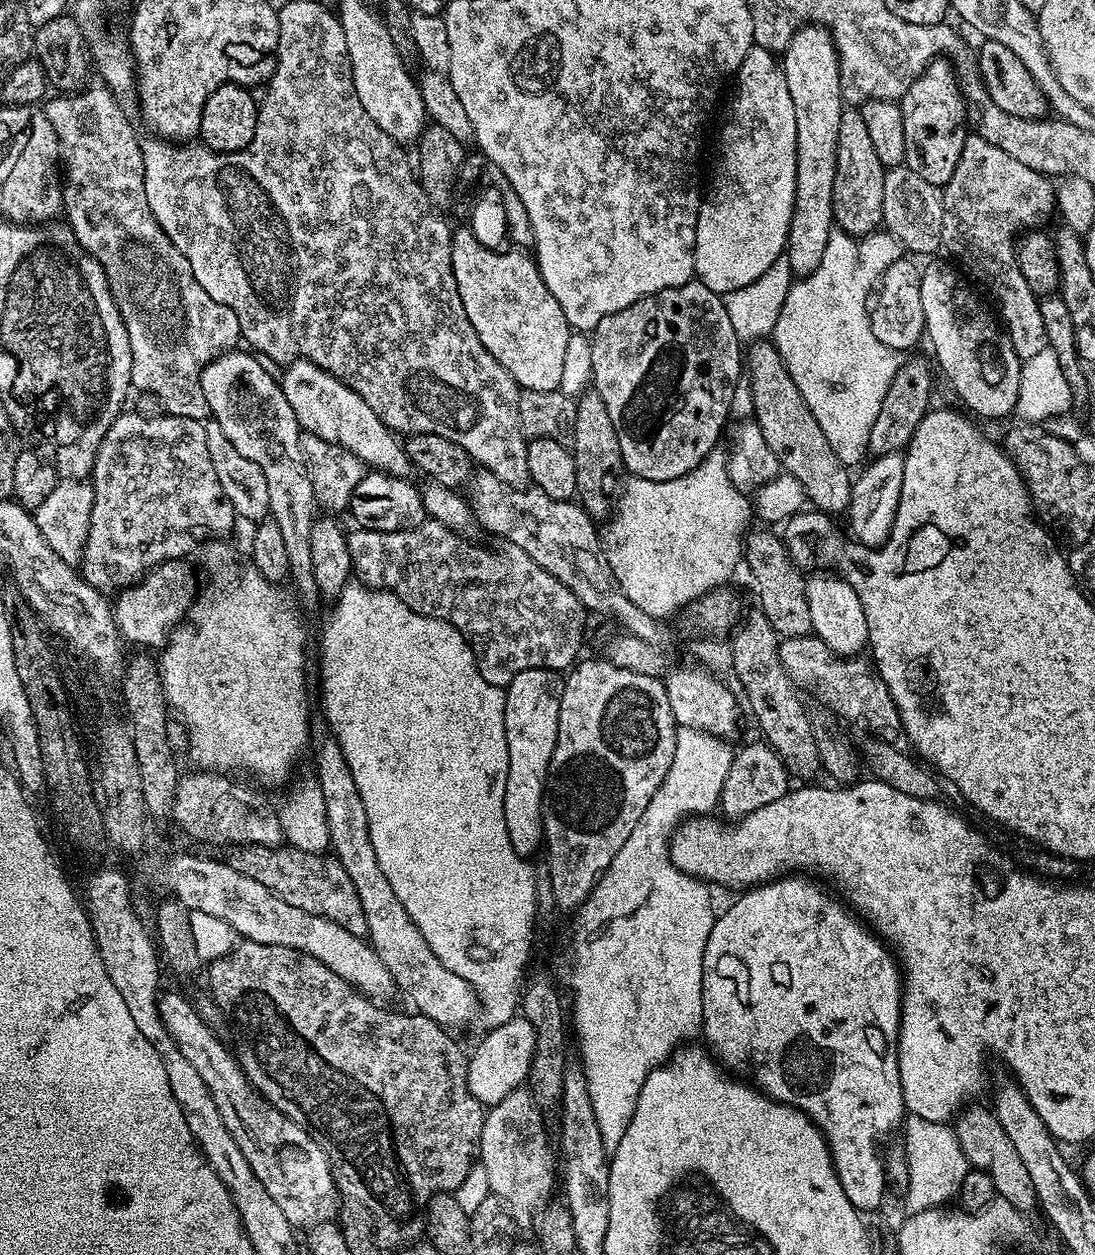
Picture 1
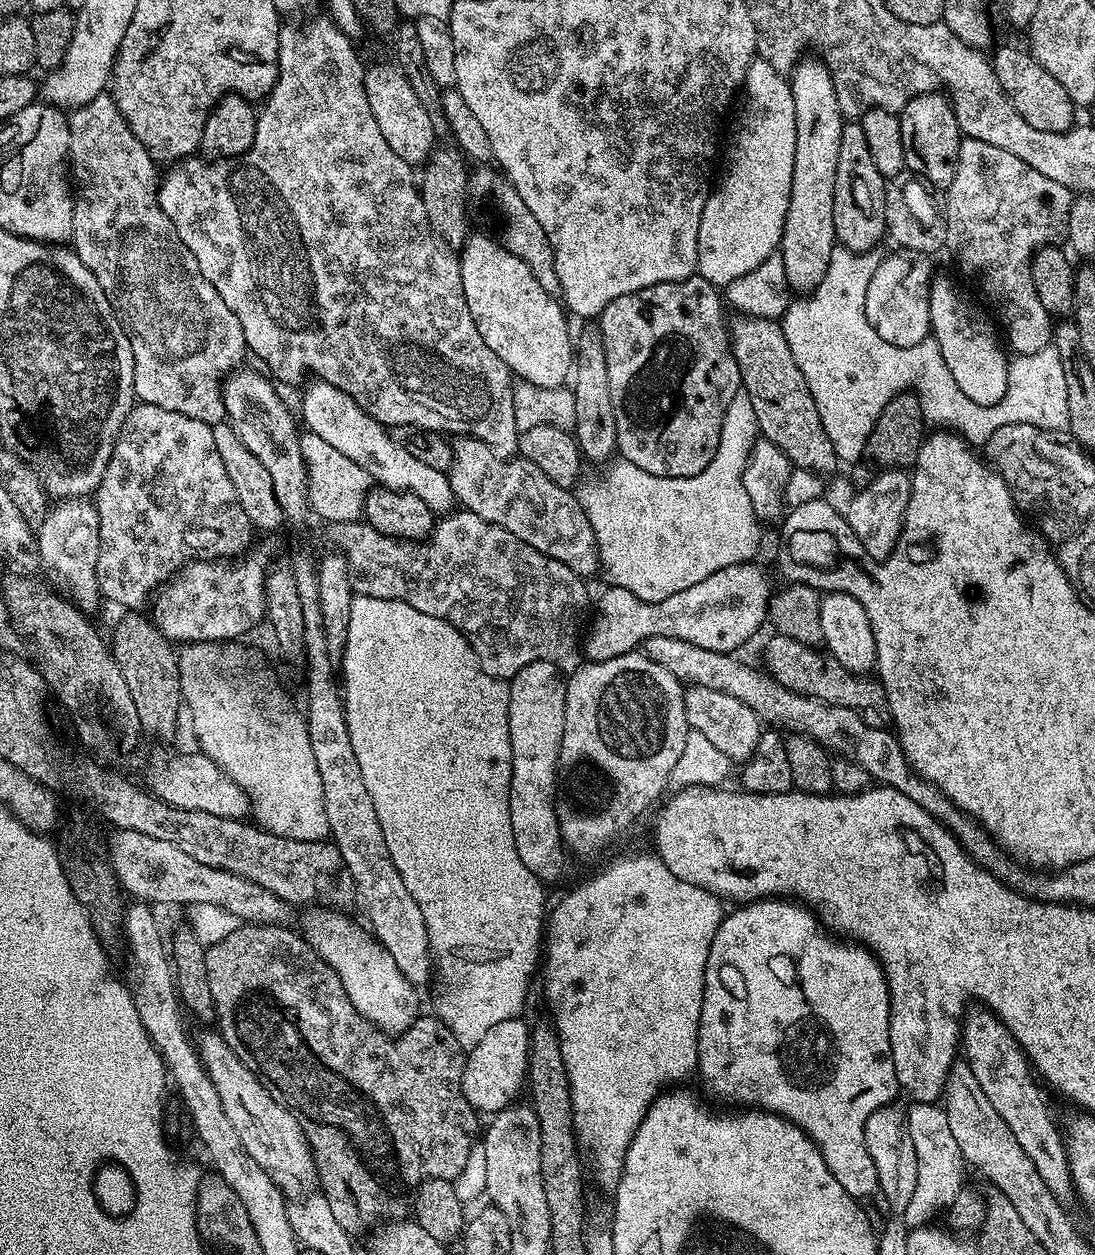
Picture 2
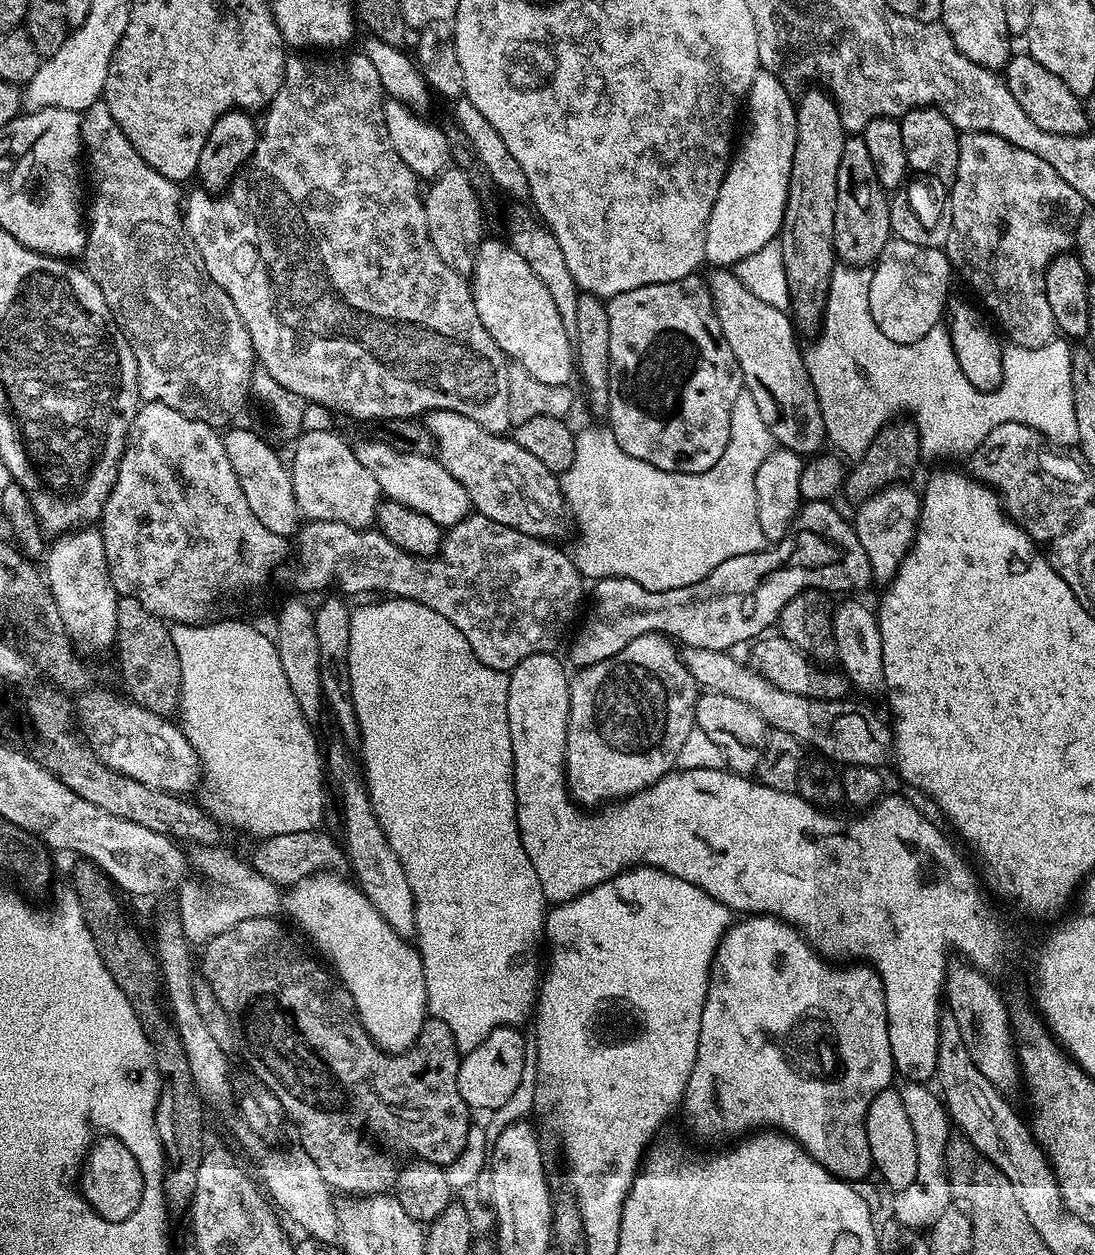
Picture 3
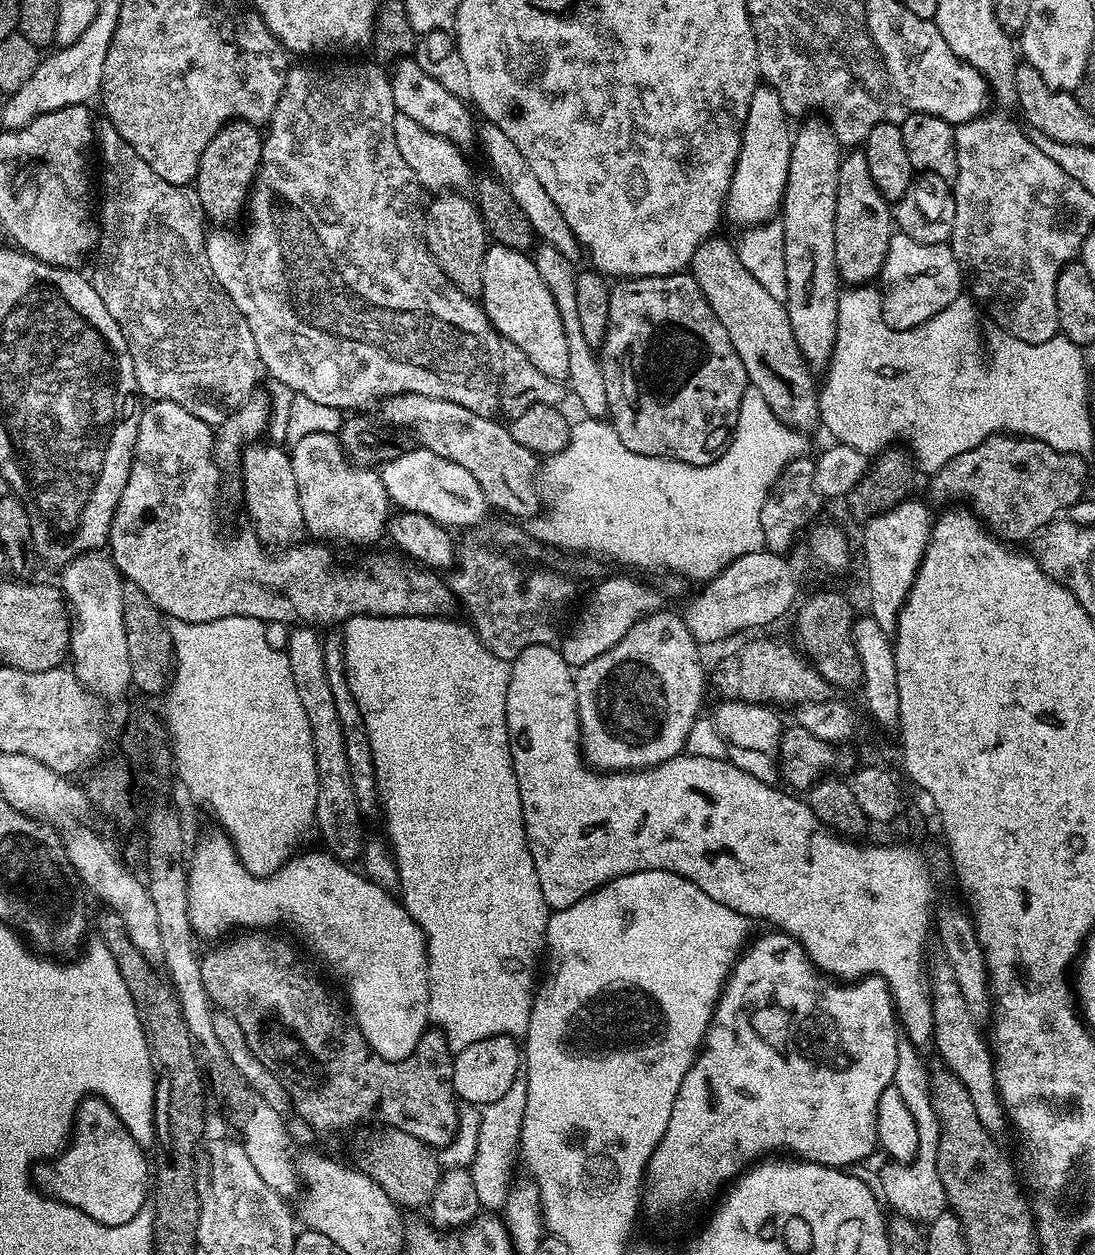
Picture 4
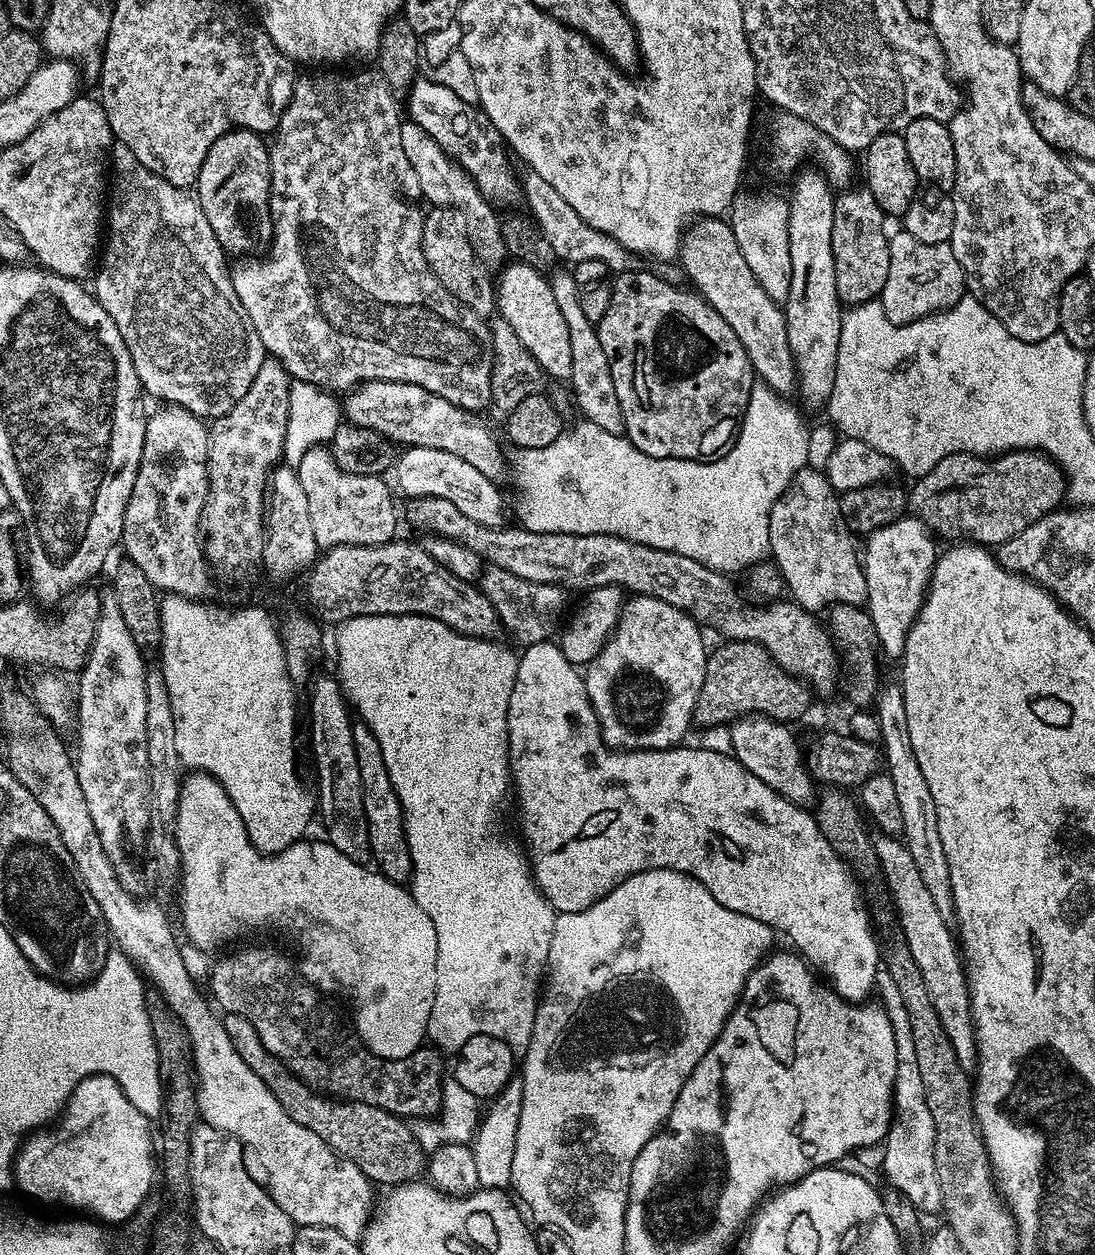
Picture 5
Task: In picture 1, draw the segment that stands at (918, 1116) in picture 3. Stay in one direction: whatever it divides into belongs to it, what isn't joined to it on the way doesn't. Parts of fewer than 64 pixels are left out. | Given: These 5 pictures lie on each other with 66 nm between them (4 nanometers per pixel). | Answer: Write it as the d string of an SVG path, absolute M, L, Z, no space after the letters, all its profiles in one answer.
M909 1115L903 1121L903 1128L902 1147L909 1166L909 1184L902 1196L905 1206L908 1207L907 1215L913 1216L922 1210L938 1208L955 1201L962 1186L962 1178L966 1178L970 1167L956 1137L955 1127L935 1124L928 1122L926 1118Z

